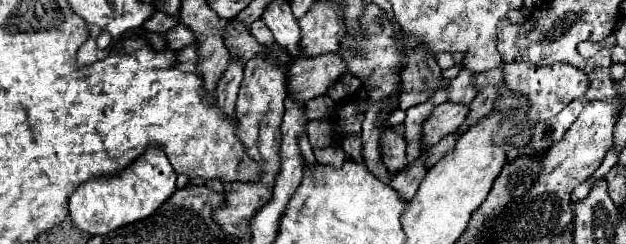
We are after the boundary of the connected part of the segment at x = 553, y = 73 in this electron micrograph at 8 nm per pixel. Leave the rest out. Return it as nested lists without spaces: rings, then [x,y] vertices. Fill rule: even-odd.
[[[557,62],[546,66],[536,66],[533,64],[521,64],[521,70],[503,70],[505,72],[505,82],[513,92],[525,94],[531,102],[531,122],[541,122],[557,112],[561,112],[569,102],[575,98],[581,98],[589,90],[589,78],[585,72],[581,72],[575,66],[569,66],[567,62]]]

